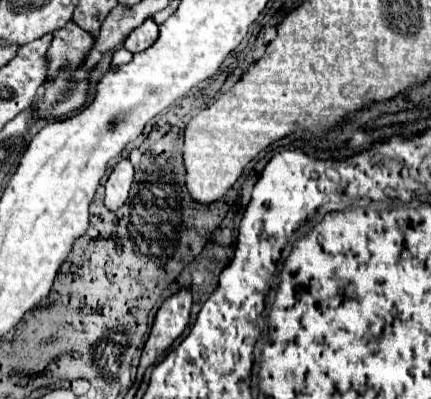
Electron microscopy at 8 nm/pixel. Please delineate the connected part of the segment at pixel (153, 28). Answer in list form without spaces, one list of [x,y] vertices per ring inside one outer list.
[[[147,19],[143,25],[139,25],[137,29],[133,29],[129,33],[129,37],[125,39],[123,47],[131,53],[139,53],[139,51],[145,51],[147,47],[151,47],[155,43],[159,35],[159,29],[157,29],[157,23],[153,19]]]

